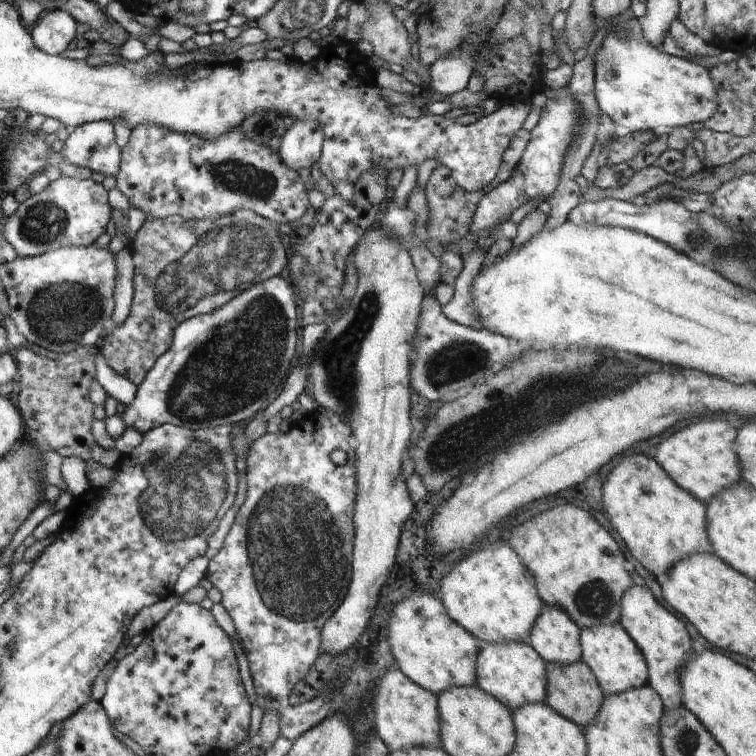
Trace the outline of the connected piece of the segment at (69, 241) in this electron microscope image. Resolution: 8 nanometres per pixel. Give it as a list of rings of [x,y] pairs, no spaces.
[[[61,176],[49,181],[48,186],[38,194],[20,203],[16,212],[6,217],[2,233],[17,256],[40,256],[57,248],[90,248],[96,239],[104,234],[111,219],[111,206],[107,191],[102,183],[93,179],[76,180],[70,176]]]

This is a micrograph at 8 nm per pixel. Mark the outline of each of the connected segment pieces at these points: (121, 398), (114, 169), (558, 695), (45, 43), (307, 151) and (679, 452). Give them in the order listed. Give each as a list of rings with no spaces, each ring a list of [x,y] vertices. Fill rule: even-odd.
[[[97,356],[94,362],[96,364],[95,379],[104,388],[106,394],[127,406],[131,404],[138,391],[137,386],[132,384],[128,378],[116,374],[102,356]]]
[[[87,122],[77,126],[59,151],[64,162],[105,176],[118,176],[121,149],[116,144],[111,122]]]
[[[584,661],[570,664],[570,666],[547,662],[546,678],[548,680],[548,686],[546,686],[548,696],[545,702],[558,714],[575,722],[579,727],[590,726],[590,722],[594,722],[594,716],[598,714],[598,710],[604,702],[605,694],[588,665]]]
[[[60,8],[46,10],[32,28],[33,41],[46,54],[60,55],[75,40],[77,20]]]
[[[312,120],[294,121],[281,138],[278,156],[292,170],[311,168],[321,155],[324,133],[318,122]]]
[[[698,420],[670,434],[656,446],[655,461],[670,478],[705,505],[720,492],[742,480],[736,450],[737,430],[726,420]]]

